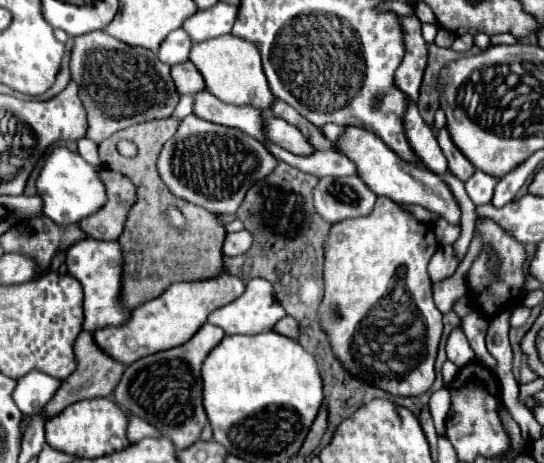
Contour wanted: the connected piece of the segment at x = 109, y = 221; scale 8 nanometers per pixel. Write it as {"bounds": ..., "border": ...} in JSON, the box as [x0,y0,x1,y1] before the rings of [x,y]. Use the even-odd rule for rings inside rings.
{"bounds":[79,169,137,241],"border":[[[109,169],[101,173],[101,179],[107,187],[107,197],[109,197],[107,205],[99,213],[91,215],[89,219],[83,219],[79,225],[93,239],[117,241],[125,227],[129,209],[137,201],[135,185],[125,175]]]}

